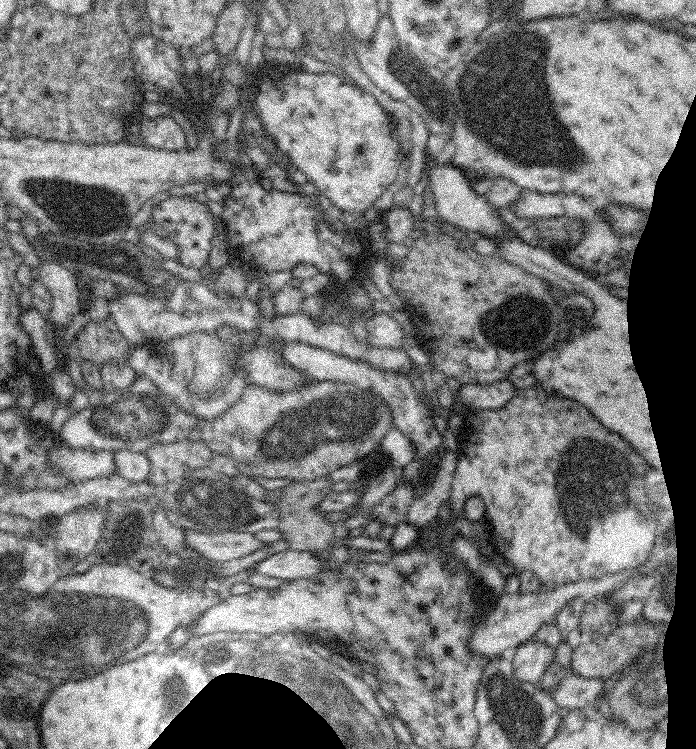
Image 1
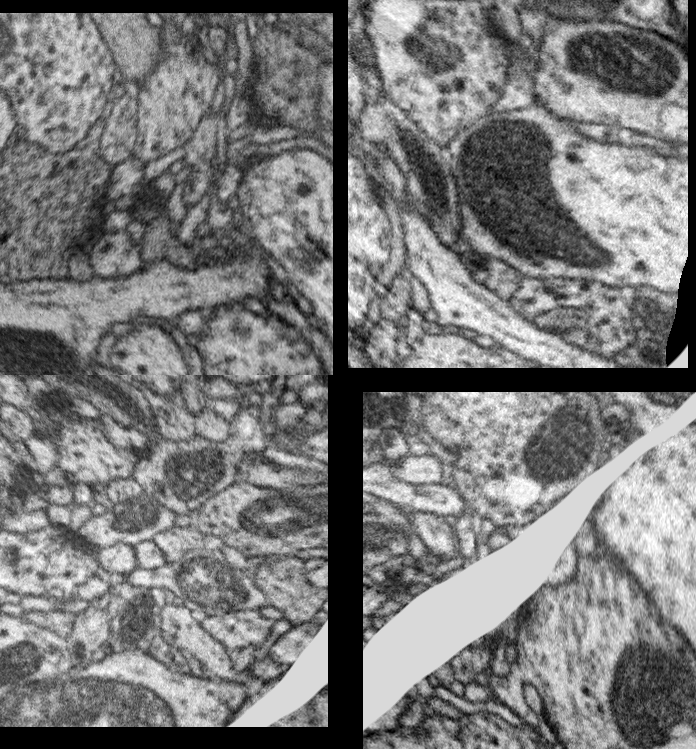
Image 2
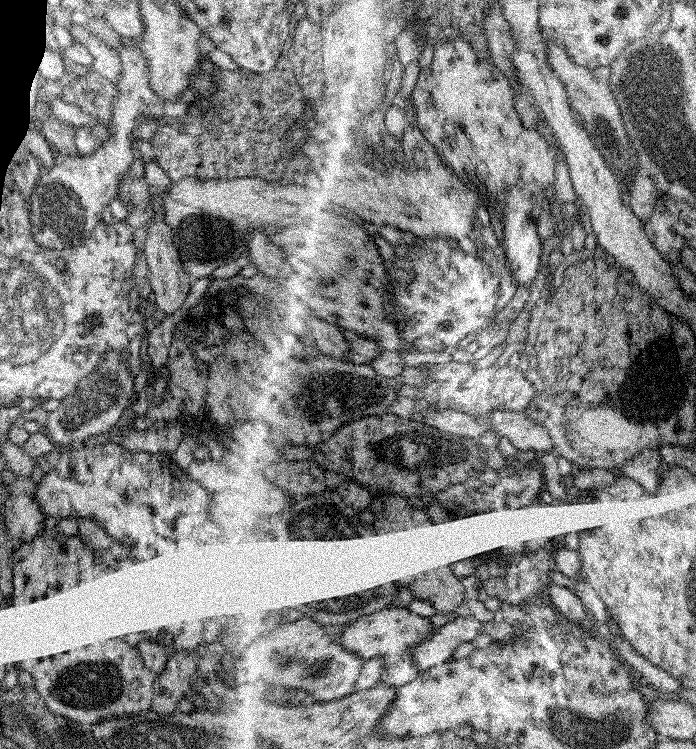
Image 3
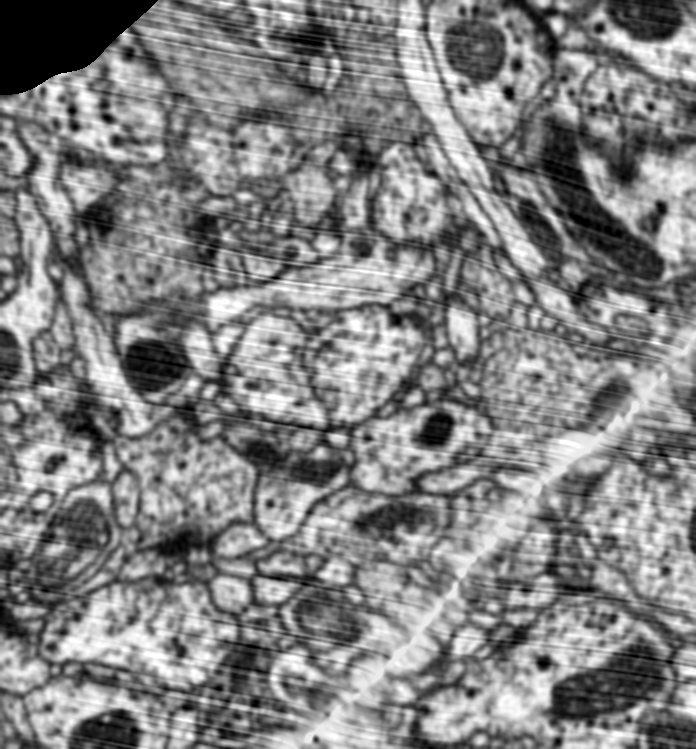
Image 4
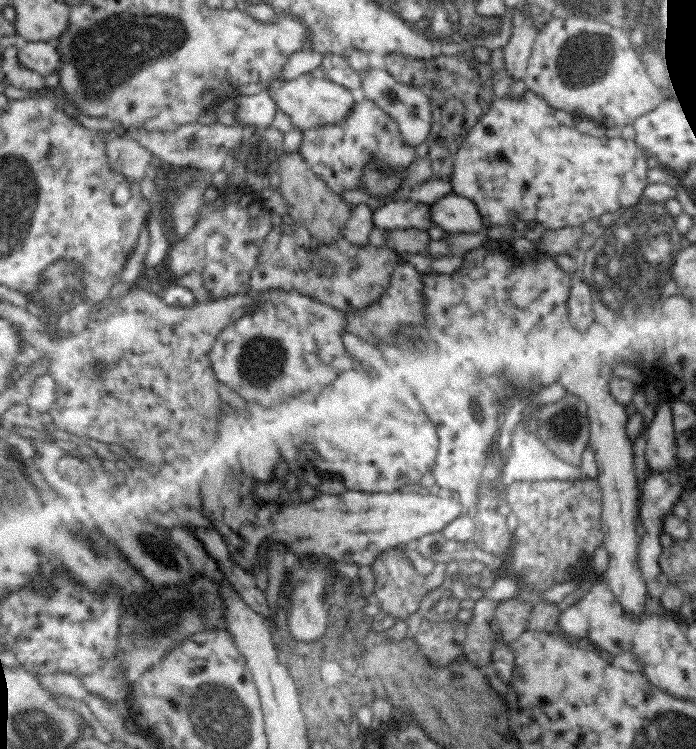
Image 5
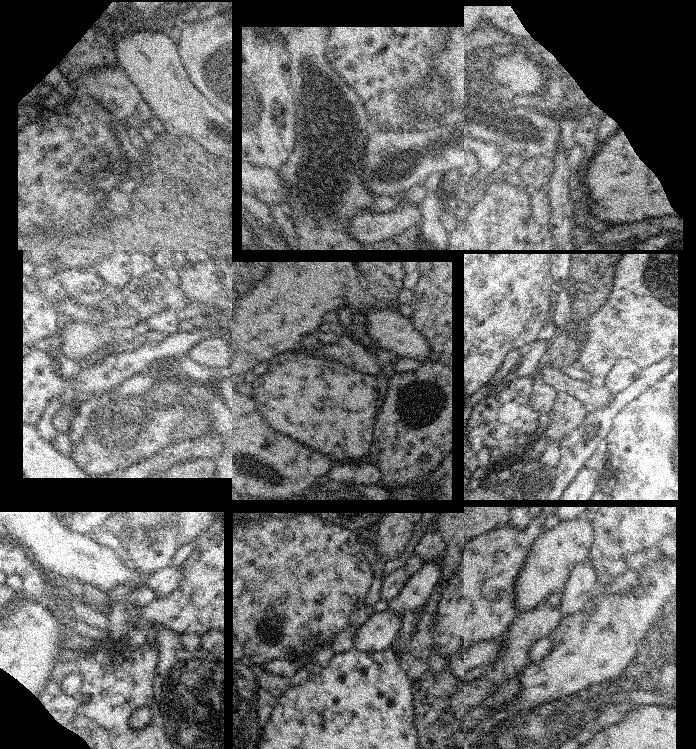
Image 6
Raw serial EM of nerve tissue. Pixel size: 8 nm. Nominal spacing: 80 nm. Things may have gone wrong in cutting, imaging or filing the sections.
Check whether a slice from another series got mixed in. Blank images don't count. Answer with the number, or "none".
none

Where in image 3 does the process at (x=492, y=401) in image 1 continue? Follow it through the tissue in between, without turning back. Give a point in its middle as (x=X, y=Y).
(x=644, y=468)

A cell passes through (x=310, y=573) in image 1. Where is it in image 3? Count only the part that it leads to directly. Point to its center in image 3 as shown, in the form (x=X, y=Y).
(x=438, y=650)

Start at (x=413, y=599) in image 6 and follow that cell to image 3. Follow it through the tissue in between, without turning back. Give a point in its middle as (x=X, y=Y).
(x=262, y=498)

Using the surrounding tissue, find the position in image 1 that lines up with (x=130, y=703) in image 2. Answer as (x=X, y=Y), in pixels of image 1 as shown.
(x=118, y=617)

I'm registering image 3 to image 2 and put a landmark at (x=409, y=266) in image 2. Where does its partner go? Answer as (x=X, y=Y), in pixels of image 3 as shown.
(x=571, y=188)

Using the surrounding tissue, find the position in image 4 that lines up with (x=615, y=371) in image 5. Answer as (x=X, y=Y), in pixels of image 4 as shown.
(x=106, y=420)

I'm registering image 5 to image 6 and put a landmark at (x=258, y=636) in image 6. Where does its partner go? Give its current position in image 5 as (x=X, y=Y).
(x=552, y=292)

